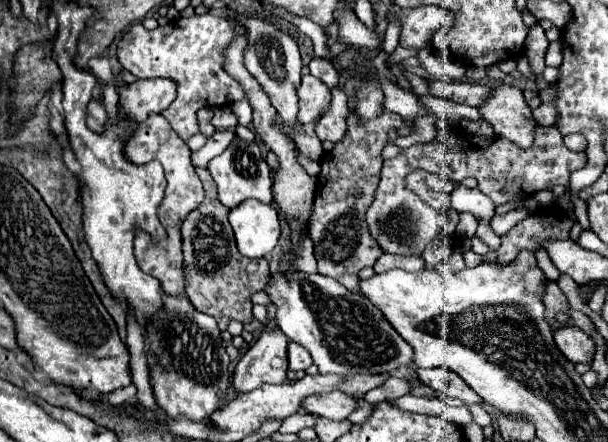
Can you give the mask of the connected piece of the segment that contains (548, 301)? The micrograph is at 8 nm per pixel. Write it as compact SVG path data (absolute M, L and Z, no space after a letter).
M548 280L548 284L544 284L542 300L544 300L544 306L546 306L548 314L554 316L554 320L564 322L564 324L570 322L570 316L566 314L566 310L568 310L568 300L566 300L566 296L562 294L562 290L558 288L556 282L550 282L550 280Z

